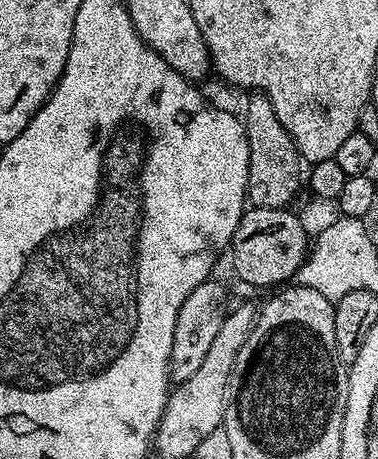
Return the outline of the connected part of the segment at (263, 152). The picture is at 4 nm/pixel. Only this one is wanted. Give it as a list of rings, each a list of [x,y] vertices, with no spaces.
[[[251,93],[246,102],[246,114],[244,113],[244,125],[248,136],[248,184],[246,196],[251,207],[276,208],[281,210],[291,205],[290,201],[298,194],[298,185],[304,182],[304,162],[300,157],[292,136],[288,136],[288,128],[280,124],[280,116],[276,116],[276,108],[264,94]]]

